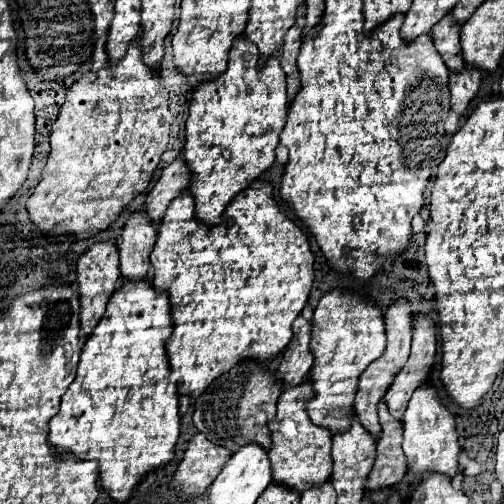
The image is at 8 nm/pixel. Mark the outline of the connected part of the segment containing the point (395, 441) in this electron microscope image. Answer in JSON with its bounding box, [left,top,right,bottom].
[367,401,407,489]

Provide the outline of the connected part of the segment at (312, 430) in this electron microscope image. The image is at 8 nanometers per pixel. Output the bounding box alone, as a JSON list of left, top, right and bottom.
[269,379,331,491]

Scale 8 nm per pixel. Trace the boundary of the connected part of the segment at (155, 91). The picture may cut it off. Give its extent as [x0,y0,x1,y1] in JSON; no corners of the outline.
[25,37,171,239]

